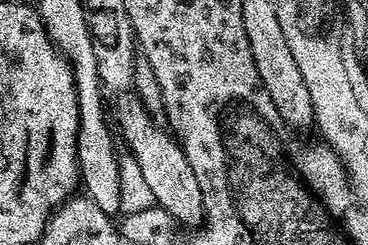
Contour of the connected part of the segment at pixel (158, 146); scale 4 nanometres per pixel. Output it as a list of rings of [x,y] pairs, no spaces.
[[[136,93],[121,94],[117,98],[117,120],[125,142],[129,145],[128,153],[139,164],[139,172],[143,180],[147,180],[147,188],[151,188],[153,201],[158,207],[165,209],[172,217],[174,223],[197,228],[205,221],[205,209],[203,208],[203,192],[199,192],[199,180],[195,180],[195,172],[191,172],[191,164],[187,164],[187,156],[183,152],[181,143],[177,141],[167,130],[166,132],[153,123],[154,115],[148,106],[137,97]]]

